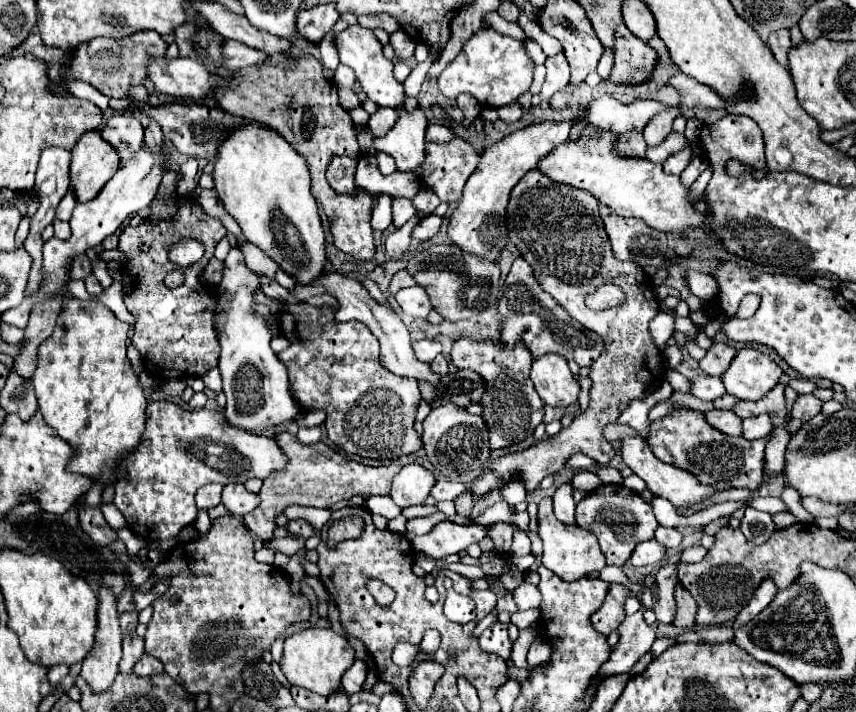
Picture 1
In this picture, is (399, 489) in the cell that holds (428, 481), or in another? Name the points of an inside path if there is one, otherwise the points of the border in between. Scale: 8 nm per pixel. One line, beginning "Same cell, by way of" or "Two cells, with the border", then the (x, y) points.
Same cell, by way of (412, 481)

